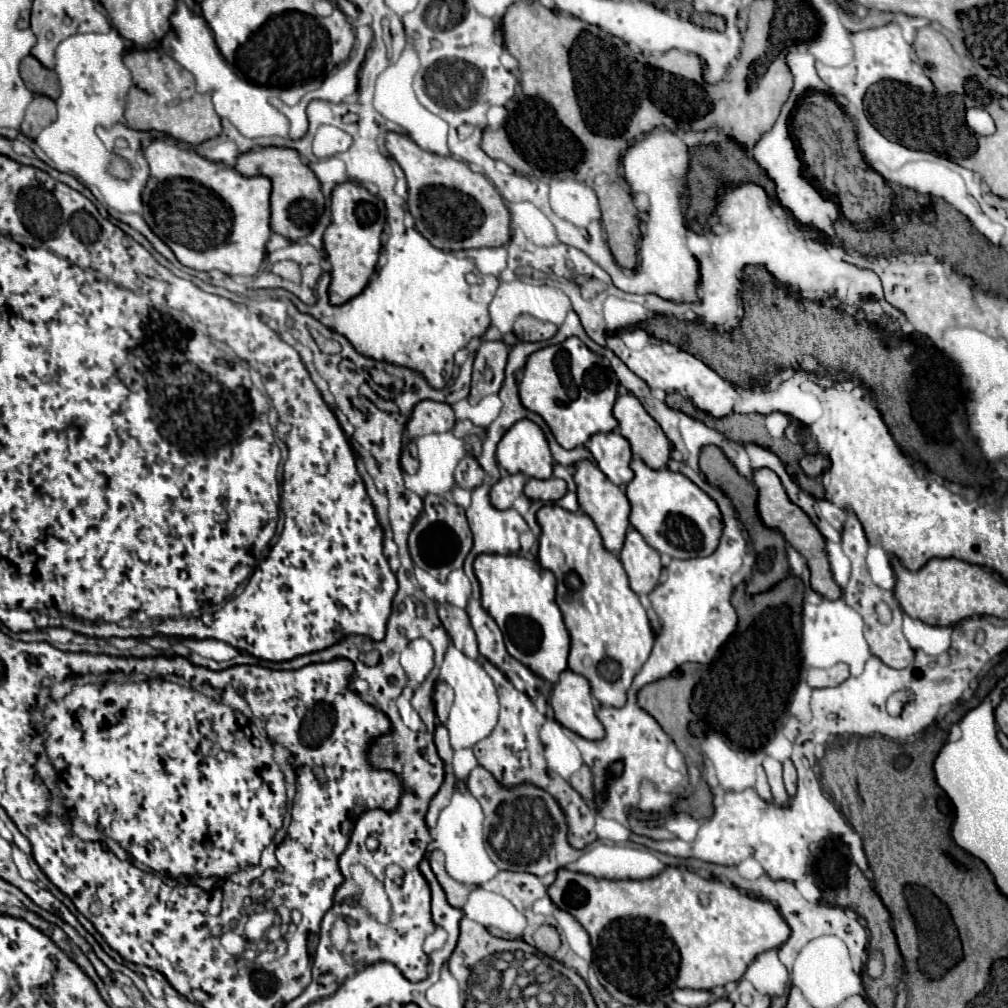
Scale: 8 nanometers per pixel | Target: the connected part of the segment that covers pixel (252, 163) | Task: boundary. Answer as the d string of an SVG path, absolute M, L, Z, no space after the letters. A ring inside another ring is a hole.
M258 148L250 150L238 156L236 172L242 176L266 176L272 182L272 194L270 194L270 228L272 232L292 240L300 242L304 240L318 218L324 212L324 196L320 192L320 182L316 180L314 172L300 160L296 150L290 148Z

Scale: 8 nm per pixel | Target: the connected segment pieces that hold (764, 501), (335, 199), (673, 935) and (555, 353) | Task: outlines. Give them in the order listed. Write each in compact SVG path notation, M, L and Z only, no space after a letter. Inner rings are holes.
M766 468L756 470L754 472L754 484L756 484L756 490L758 490L756 508L758 508L758 516L760 516L762 524L766 528L772 528L772 530L780 532L786 538L786 542L806 558L808 568L812 572L812 580L810 580L812 590L818 592L820 596L828 598L828 600L838 600L842 596L842 590L832 578L830 564L828 564L828 558L826 558L826 552L824 552L824 538L818 532L818 528L810 522L810 518L806 518L806 514L802 514L802 510L798 510L798 506L794 506L790 502L790 498L784 492L784 486L782 486L780 478L772 470L766 470Z
M344 182L334 188L330 210L330 226L324 232L324 252L332 266L332 282L328 286L328 296L332 306L340 306L342 302L348 302L350 298L358 296L374 274L374 266L380 252L380 236L386 222L386 208L384 202L378 196L372 196L366 188L354 182Z
M668 866L664 872L660 872L654 878L646 878L646 880L598 880L590 874L580 874L580 872L570 872L570 870L560 870L554 884L548 888L548 896L550 900L560 908L560 910L568 910L582 926L584 930L590 934L590 942L592 942L592 952L594 952L594 960L592 960L592 968L596 970L596 976L600 980L600 984L608 990L612 1000L622 1002L624 1006L636 1006L636 1004L652 1004L660 998L664 998L666 994L670 994L676 988L692 988L692 990L712 990L716 986L726 986L728 982L738 982L744 972L746 966L762 952L772 950L772 948L780 948L788 936L790 936L790 926L786 926L784 918L778 914L778 910L774 906L770 906L770 902L758 902L754 896L748 896L746 892L734 888L734 886L724 886L720 880L704 880L700 878L696 872L690 870L678 870ZM700 894L708 896L708 904L702 906L700 904Z
M562 342L562 344L540 348L528 356L526 366L524 366L524 374L520 380L520 400L530 412L540 414L544 418L544 422L548 424L548 428L552 430L556 442L562 448L570 450L580 444L586 444L592 434L612 432L618 426L616 418L612 416L612 406L618 396L616 388L618 388L618 378L616 378L614 370L606 364L594 364L592 368L586 368L584 372L570 370L570 352L566 350L566 342Z

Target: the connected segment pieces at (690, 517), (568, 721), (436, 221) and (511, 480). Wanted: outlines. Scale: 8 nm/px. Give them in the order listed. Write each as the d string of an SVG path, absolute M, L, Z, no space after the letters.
M634 458L630 468L634 470L632 482L626 486L632 506L630 524L644 540L670 558L710 556L722 534L722 518L716 502L680 472L670 472L668 468L650 470L640 458Z
M564 670L560 682L552 688L550 704L556 720L586 740L602 740L604 726L592 706L590 684L584 676Z
M388 132L386 134L386 150L400 164L408 182L408 212L414 218L416 230L436 248L440 250L466 250L466 248L484 248L484 246L504 246L510 236L510 212L498 194L498 190L480 174L470 170L468 164L452 158L438 156L428 150L422 150L418 144L408 140L402 134Z
M504 474L490 490L490 502L498 510L512 508L514 500L522 494L522 488L526 484L526 478L522 474Z

